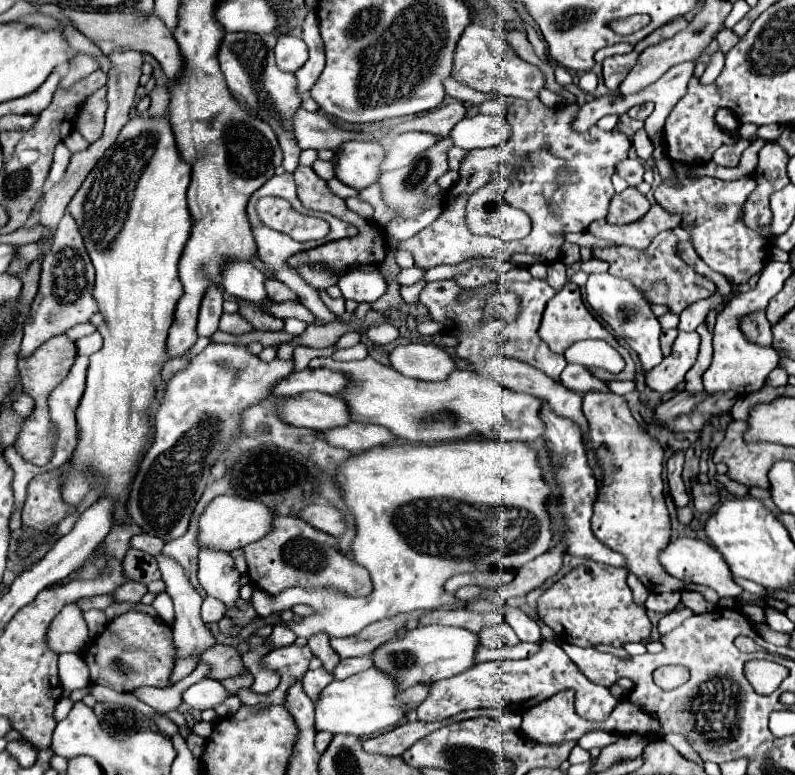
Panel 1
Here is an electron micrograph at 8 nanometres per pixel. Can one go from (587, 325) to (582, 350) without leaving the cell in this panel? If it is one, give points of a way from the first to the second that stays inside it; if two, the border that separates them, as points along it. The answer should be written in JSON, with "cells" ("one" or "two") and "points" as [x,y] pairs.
{"cells":"two","points":[[563,355],[568,347],[578,341],[603,339],[622,356]]}

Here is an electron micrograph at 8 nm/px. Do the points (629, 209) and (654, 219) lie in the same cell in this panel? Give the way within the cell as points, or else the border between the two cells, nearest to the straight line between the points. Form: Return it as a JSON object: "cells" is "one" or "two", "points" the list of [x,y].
{"cells":"two","points":[[605,219],[612,225],[631,225],[633,222],[638,222],[641,218],[644,218],[652,205]]}

